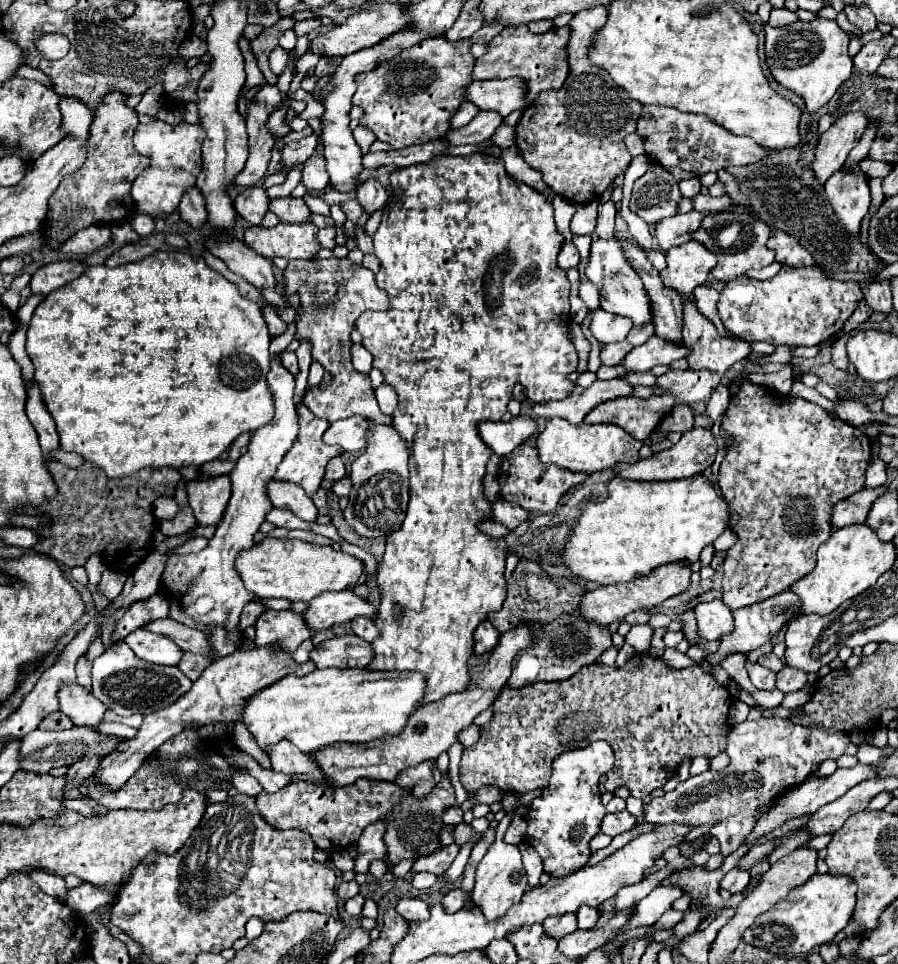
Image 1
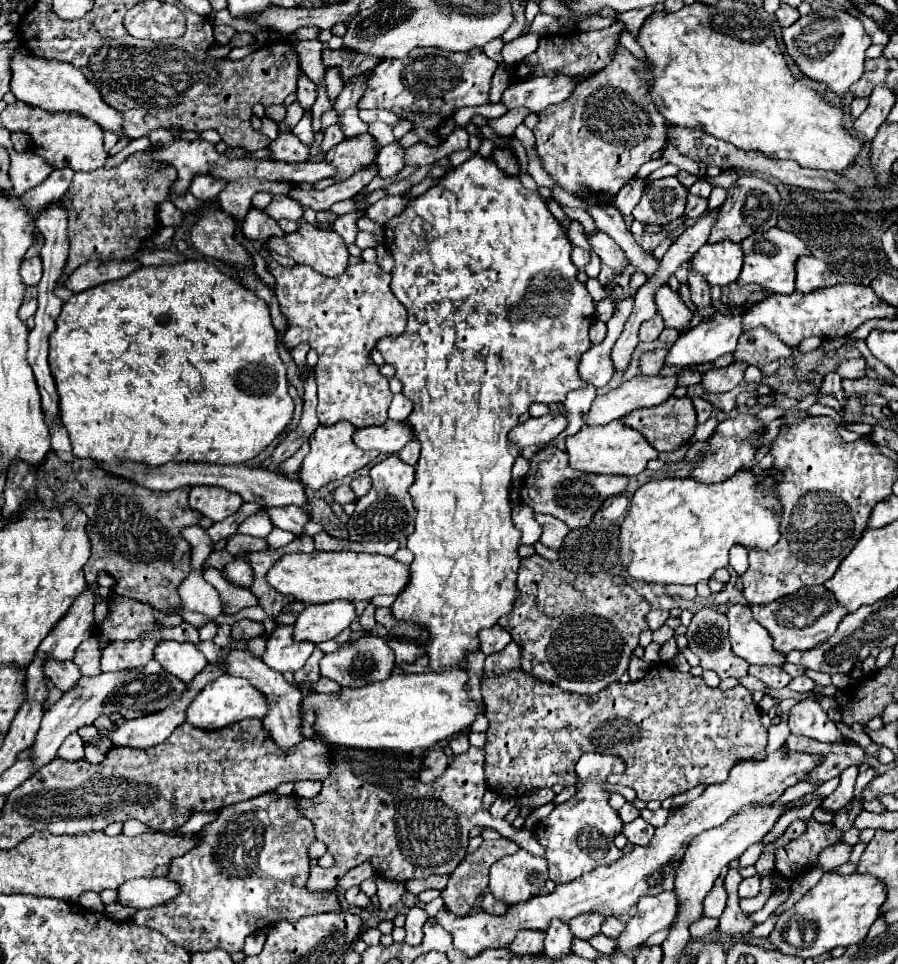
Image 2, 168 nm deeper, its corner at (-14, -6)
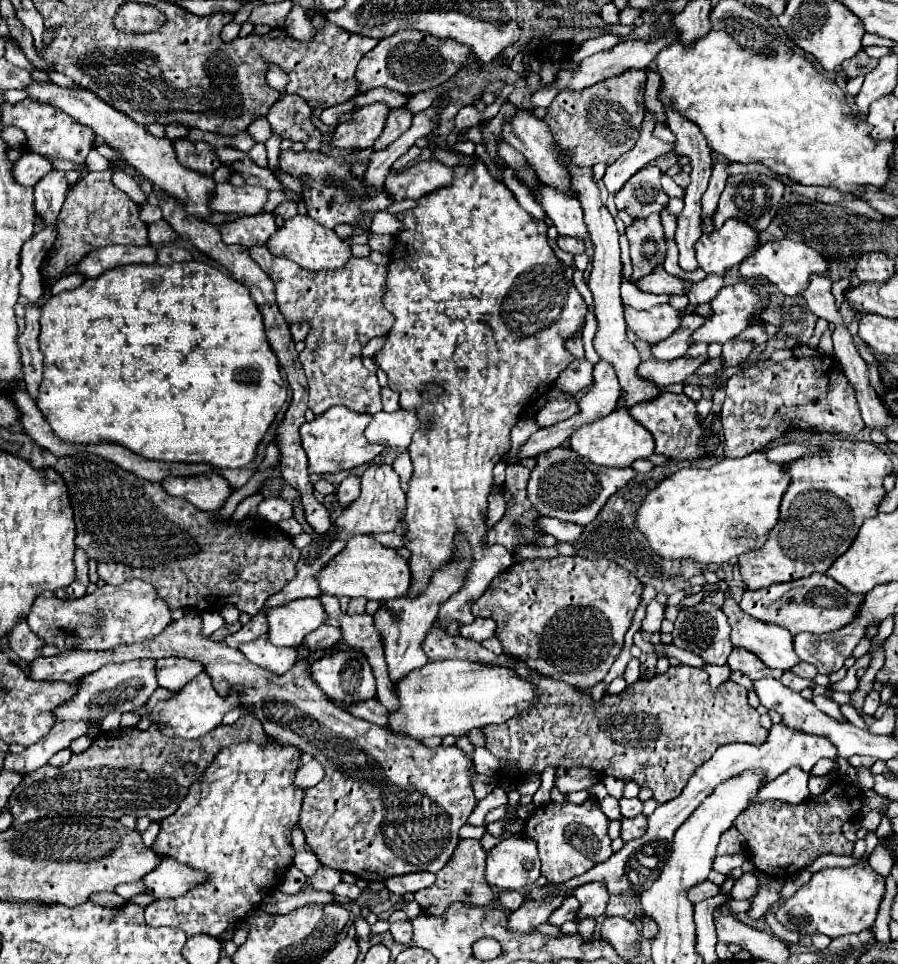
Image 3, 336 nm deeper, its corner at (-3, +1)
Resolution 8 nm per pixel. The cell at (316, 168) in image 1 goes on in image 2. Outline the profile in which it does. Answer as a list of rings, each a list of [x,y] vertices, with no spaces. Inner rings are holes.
[[[371,135],[345,139],[325,155],[325,163],[335,167],[333,179],[335,183],[349,179],[353,173],[369,165],[373,159],[375,159],[375,139]]]

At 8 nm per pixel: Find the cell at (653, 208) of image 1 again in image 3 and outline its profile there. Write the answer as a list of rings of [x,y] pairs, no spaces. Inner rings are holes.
[[[646,166],[634,174],[616,194],[616,208],[628,212],[632,218],[646,218],[666,208],[668,194],[660,186],[662,172],[656,166]]]

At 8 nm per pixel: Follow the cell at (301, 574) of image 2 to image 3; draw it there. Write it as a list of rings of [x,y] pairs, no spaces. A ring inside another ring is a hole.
[[[354,536],[348,546],[316,576],[324,594],[346,596],[346,598],[368,598],[368,600],[392,600],[408,596],[410,566],[394,548],[382,546],[372,536]]]

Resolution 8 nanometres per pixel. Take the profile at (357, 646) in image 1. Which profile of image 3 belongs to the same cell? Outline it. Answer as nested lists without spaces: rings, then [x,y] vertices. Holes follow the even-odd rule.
[[[342,650],[342,652],[334,652],[330,656],[324,656],[320,660],[316,660],[310,666],[310,674],[316,680],[316,684],[320,686],[320,690],[332,700],[332,702],[344,702],[344,704],[358,704],[370,698],[376,698],[376,682],[372,676],[372,668],[366,660],[366,656],[358,654],[358,652],[350,652],[350,650]]]

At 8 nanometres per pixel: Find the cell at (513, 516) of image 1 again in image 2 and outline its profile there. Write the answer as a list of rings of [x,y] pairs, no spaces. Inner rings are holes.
[[[537,515],[537,523],[541,525],[543,533],[541,533],[541,543],[551,547],[551,549],[559,549],[563,543],[563,537],[571,531],[563,521],[551,517],[551,515]]]

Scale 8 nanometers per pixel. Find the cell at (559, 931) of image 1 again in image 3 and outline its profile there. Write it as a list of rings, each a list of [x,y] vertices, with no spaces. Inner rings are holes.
[[[588,882],[588,886],[580,886],[580,890],[576,890],[574,894],[580,900],[580,910],[578,910],[578,920],[586,918],[586,916],[602,916],[608,904],[608,890],[604,890],[604,886],[600,886],[600,882]]]

